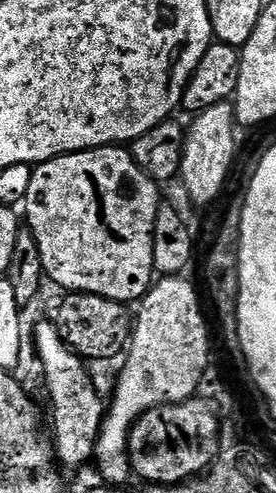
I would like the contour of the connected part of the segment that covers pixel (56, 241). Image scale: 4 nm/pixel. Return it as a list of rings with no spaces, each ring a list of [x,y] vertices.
[[[110,145],[107,147],[92,147],[90,151],[76,151],[70,155],[60,155],[46,163],[38,163],[33,167],[31,185],[27,188],[25,202],[23,204],[23,219],[27,224],[27,230],[35,237],[35,245],[39,245],[39,257],[41,258],[41,270],[44,278],[53,283],[58,283],[69,293],[84,293],[86,295],[102,295],[113,299],[117,303],[126,305],[134,301],[140,301],[149,288],[155,282],[153,270],[153,230],[155,229],[155,217],[159,200],[157,200],[158,184],[133,159],[132,154],[124,146]]]

